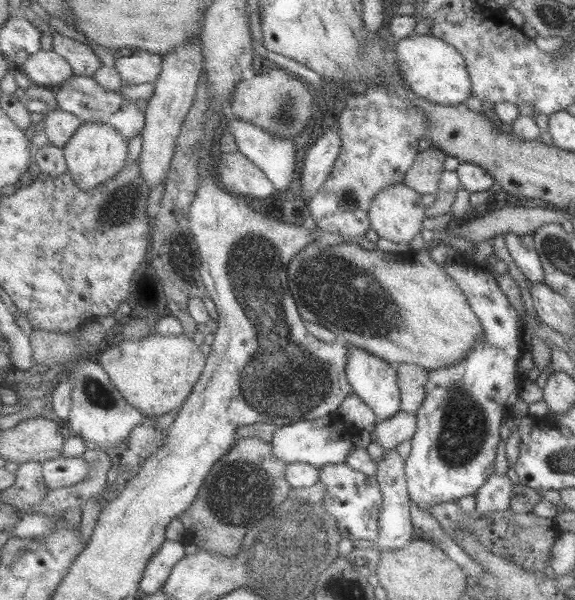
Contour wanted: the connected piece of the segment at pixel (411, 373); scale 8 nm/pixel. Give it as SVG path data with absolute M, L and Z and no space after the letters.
M413 364L394 365L400 397L400 410L415 414L423 403L427 371Z

